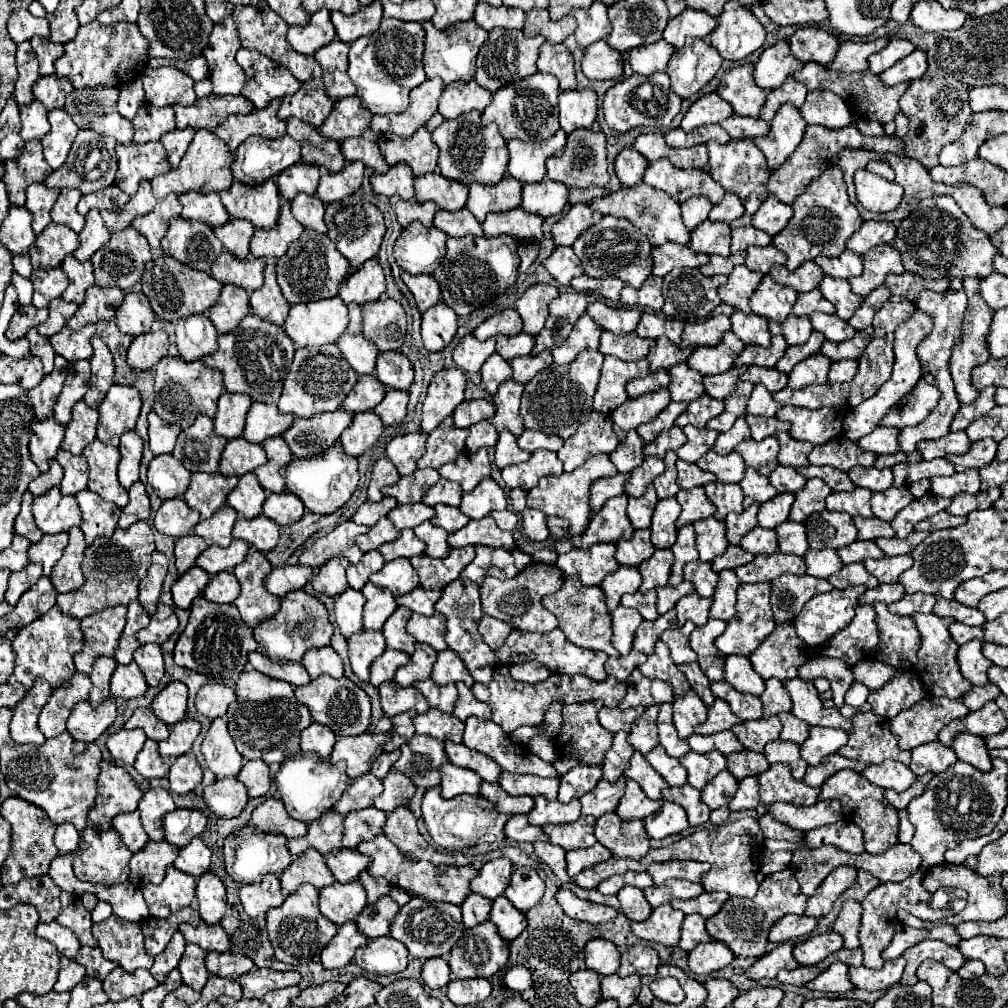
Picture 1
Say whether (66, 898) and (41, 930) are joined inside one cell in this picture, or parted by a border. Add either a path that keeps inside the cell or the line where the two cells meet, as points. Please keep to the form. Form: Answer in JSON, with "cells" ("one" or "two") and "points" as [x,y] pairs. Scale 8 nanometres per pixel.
{"cells":"two","points":[[56,920],[60,925],[64,925],[64,927],[74,932],[81,946]]}

